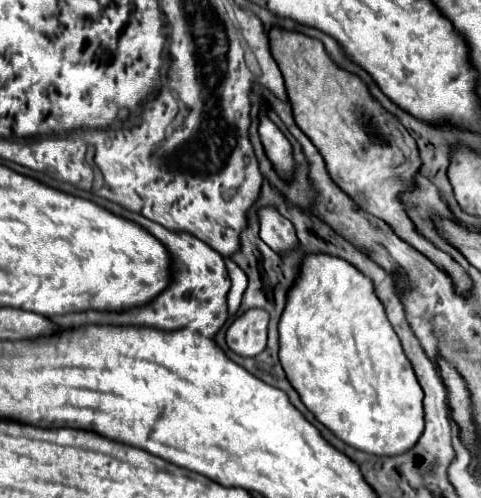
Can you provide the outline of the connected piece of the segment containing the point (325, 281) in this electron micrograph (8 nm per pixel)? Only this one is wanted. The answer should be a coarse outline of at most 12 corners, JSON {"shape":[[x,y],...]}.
{"shape":[[305,256],[279,360],[337,438],[399,456],[423,392],[373,280]]}

